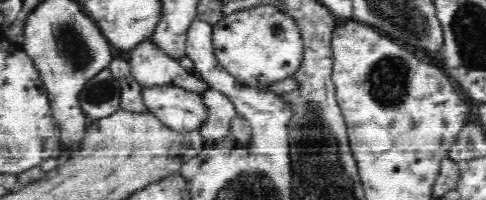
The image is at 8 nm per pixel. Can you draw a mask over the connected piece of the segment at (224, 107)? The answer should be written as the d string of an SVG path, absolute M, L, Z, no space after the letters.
M214 88L205 90L204 99L206 105L210 106L210 116L200 127L200 133L204 134L207 142L225 139L231 133L232 122L237 114L233 101L226 93Z

